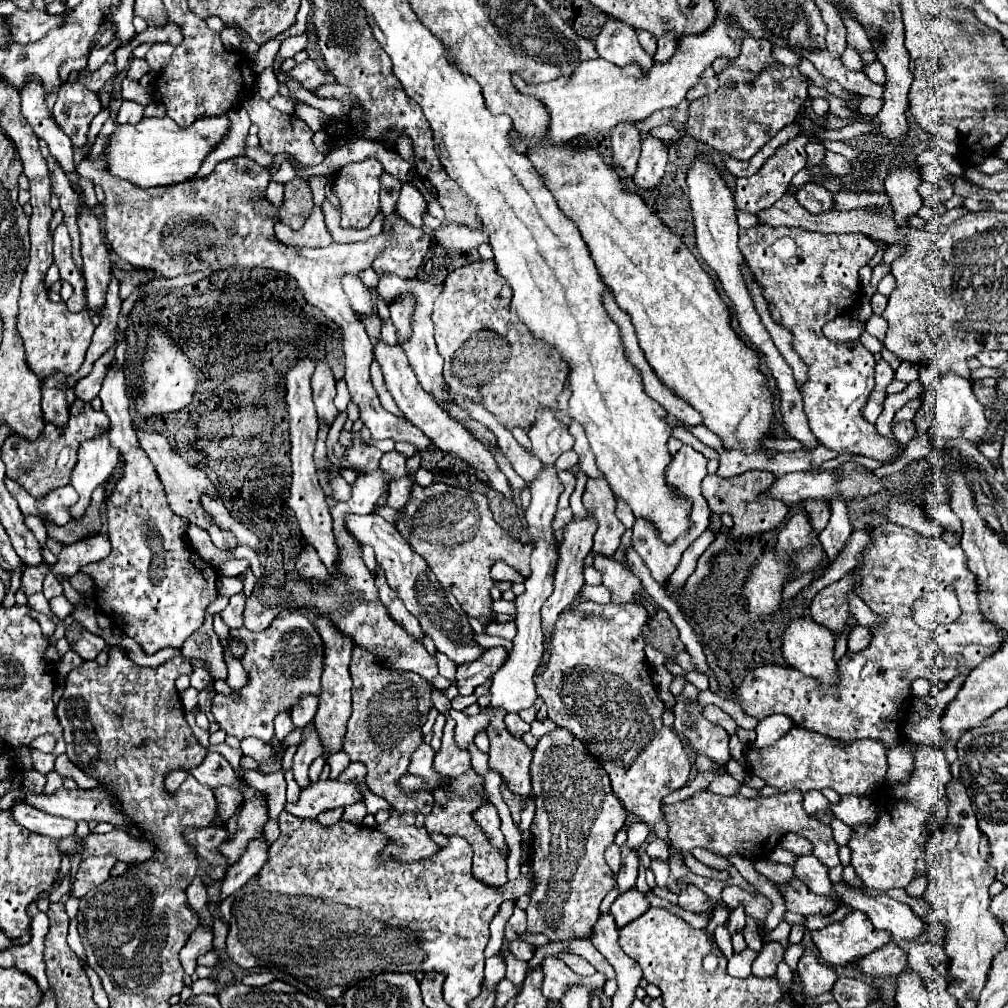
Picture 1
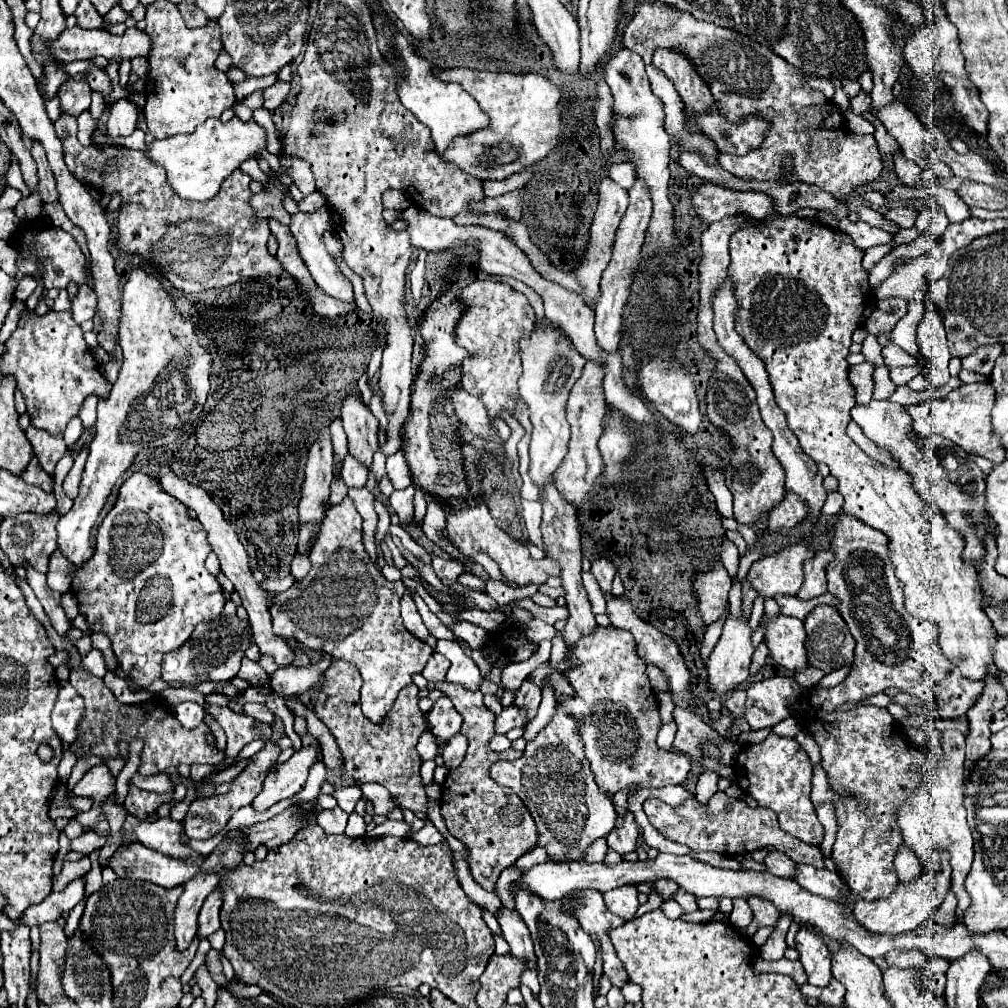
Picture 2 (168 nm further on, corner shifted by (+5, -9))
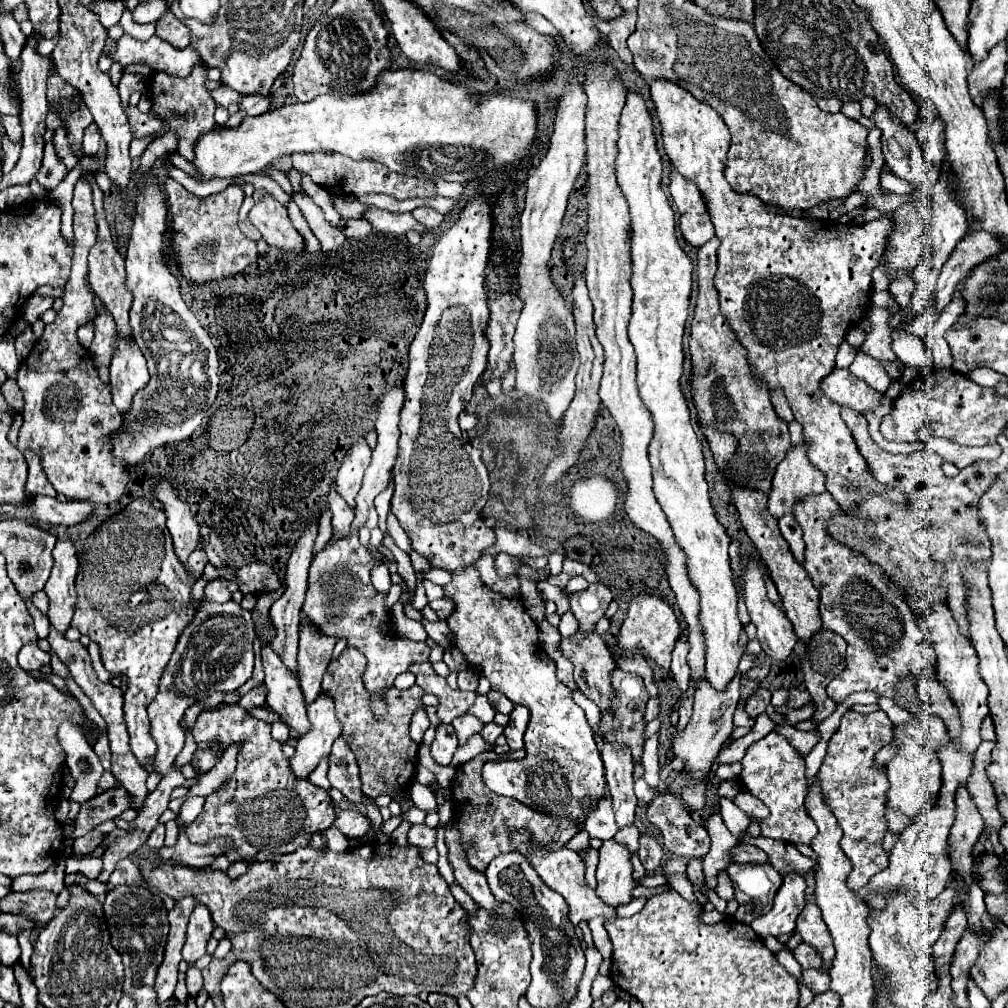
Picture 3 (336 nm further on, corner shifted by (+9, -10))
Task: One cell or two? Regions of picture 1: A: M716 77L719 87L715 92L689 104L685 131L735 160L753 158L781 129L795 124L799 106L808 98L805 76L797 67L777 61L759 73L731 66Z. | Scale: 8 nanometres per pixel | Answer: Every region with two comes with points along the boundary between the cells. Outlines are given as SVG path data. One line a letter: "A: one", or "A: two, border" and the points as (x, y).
A: one

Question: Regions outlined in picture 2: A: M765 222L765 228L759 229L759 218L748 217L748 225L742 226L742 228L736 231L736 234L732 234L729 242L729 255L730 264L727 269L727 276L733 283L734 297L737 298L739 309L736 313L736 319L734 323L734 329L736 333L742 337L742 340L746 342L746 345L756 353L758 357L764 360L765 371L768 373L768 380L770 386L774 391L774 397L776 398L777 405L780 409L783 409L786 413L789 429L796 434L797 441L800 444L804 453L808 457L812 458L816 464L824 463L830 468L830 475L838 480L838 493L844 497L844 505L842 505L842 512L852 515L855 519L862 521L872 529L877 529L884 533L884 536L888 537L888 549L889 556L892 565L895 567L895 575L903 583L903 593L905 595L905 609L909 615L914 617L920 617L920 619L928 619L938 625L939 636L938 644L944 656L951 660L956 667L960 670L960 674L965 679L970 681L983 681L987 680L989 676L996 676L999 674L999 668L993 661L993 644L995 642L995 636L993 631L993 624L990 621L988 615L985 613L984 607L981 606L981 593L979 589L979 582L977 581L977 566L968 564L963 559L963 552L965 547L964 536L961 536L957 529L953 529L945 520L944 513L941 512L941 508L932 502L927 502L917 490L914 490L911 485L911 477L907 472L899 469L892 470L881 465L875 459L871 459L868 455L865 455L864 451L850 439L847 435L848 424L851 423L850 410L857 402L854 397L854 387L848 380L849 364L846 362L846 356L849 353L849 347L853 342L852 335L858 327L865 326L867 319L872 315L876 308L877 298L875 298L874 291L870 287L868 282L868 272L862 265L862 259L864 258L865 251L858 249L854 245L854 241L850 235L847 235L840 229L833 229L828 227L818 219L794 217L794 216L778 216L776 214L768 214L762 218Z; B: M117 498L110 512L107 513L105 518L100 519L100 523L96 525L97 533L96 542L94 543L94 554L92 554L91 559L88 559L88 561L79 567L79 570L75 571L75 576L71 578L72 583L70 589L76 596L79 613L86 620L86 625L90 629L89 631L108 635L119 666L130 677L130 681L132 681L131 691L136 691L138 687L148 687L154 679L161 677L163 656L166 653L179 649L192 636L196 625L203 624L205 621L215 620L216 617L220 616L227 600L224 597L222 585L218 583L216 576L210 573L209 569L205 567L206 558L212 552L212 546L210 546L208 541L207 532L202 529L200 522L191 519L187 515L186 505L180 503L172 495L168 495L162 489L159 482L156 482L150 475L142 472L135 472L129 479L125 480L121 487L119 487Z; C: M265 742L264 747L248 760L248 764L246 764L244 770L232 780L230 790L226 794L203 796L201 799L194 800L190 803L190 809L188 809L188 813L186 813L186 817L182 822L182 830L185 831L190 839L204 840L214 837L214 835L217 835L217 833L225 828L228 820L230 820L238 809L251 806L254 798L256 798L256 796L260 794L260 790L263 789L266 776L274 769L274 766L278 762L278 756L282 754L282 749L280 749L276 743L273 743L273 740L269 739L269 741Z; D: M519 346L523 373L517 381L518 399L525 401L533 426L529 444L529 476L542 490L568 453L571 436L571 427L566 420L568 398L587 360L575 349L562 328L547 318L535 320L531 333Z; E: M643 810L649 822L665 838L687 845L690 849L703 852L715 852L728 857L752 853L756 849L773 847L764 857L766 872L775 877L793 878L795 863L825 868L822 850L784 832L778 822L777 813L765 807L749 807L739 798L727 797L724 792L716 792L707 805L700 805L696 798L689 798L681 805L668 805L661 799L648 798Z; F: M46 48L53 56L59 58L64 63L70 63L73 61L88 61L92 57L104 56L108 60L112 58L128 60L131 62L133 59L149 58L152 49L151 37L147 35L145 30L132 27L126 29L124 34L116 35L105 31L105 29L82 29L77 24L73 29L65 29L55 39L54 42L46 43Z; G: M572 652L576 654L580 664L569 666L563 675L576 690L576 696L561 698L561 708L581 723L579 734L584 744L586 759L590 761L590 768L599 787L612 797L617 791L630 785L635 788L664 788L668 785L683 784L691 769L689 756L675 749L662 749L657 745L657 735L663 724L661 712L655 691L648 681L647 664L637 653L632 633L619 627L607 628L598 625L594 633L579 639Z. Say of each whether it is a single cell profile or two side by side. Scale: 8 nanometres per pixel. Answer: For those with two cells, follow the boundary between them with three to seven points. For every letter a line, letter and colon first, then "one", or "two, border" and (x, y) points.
A: one
B: one
C: one
D: one
E: two, border (774, 850), (787, 854), (795, 862)
F: one
G: one

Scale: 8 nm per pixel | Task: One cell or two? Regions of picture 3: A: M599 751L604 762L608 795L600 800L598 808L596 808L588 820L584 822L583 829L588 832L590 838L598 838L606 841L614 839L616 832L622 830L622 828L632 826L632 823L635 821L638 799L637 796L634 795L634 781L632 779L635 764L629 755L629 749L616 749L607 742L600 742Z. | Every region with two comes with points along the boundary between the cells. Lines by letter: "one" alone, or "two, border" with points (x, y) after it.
A: two, border (608, 794), (614, 823), (619, 829)

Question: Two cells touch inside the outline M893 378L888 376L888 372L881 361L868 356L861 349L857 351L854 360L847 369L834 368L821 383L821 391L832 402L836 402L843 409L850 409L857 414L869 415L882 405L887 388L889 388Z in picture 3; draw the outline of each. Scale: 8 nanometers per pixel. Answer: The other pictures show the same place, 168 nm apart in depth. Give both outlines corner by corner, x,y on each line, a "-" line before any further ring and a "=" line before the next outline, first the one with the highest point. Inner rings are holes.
861,349
857,351
854,360
850,363
847,370
855,378
859,378
863,382
866,382
870,387
878,390
878,392
886,393
893,378
888,376
888,372
881,361
868,356
866,352
=
834,368
821,383
821,391
832,402
857,414
869,415
882,405
885,393
855,378
847,369

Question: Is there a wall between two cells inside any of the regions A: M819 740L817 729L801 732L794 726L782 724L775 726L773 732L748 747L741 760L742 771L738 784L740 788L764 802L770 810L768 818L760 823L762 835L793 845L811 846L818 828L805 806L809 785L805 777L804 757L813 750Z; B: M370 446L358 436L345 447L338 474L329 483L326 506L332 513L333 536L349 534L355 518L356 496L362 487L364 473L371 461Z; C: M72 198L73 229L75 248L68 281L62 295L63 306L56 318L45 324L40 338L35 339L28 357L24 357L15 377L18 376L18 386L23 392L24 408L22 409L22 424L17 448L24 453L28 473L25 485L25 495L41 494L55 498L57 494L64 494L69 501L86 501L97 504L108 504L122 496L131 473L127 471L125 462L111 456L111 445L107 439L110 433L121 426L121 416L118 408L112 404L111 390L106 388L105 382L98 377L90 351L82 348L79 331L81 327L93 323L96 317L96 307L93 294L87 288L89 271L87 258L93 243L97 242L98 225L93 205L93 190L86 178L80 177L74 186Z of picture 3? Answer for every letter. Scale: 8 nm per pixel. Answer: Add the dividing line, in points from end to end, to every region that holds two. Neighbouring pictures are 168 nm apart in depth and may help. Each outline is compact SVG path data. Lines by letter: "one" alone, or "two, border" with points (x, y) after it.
A: two, border (773, 731), (780, 733), (803, 757)
B: two, border (334, 480), (338, 492), (354, 509)
C: two, border (23, 452), (26, 449), (31, 449), (38, 455), (41, 459), (43, 471), (57, 493)

